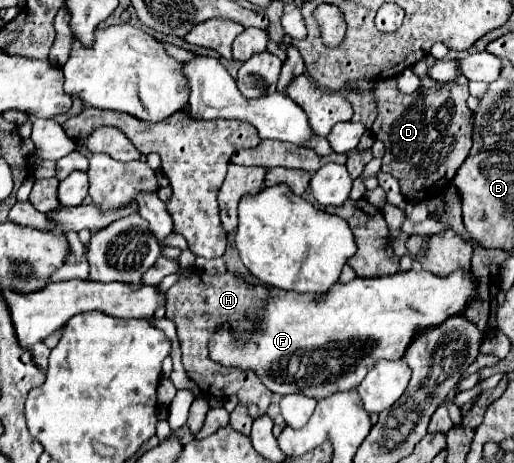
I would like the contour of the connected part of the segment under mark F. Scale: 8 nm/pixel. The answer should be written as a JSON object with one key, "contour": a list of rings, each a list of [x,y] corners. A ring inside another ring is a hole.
{"contour":[[[424,269],[398,271],[394,275],[374,279],[356,277],[350,283],[336,283],[332,287],[332,293],[328,293],[320,301],[314,301],[310,295],[298,295],[292,291],[268,287],[268,303],[264,307],[262,317],[258,319],[254,335],[250,335],[244,341],[230,333],[230,325],[222,325],[210,337],[208,353],[212,361],[224,367],[254,371],[272,393],[304,393],[306,397],[324,399],[332,393],[354,389],[376,361],[402,359],[418,331],[442,325],[442,321],[446,321],[448,317],[464,315],[466,307],[472,305],[476,299],[478,281],[472,275],[472,271],[464,269],[458,269],[446,277],[438,277]]]}

